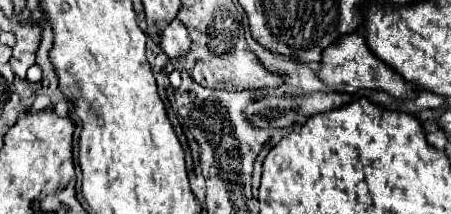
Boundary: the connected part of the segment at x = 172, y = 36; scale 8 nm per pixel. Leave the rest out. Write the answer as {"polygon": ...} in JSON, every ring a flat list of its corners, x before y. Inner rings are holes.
{"polygon":[[174,19,164,31,160,31,160,47,170,59,178,59,190,49,190,35,182,27,182,23,178,23,178,19]]}

